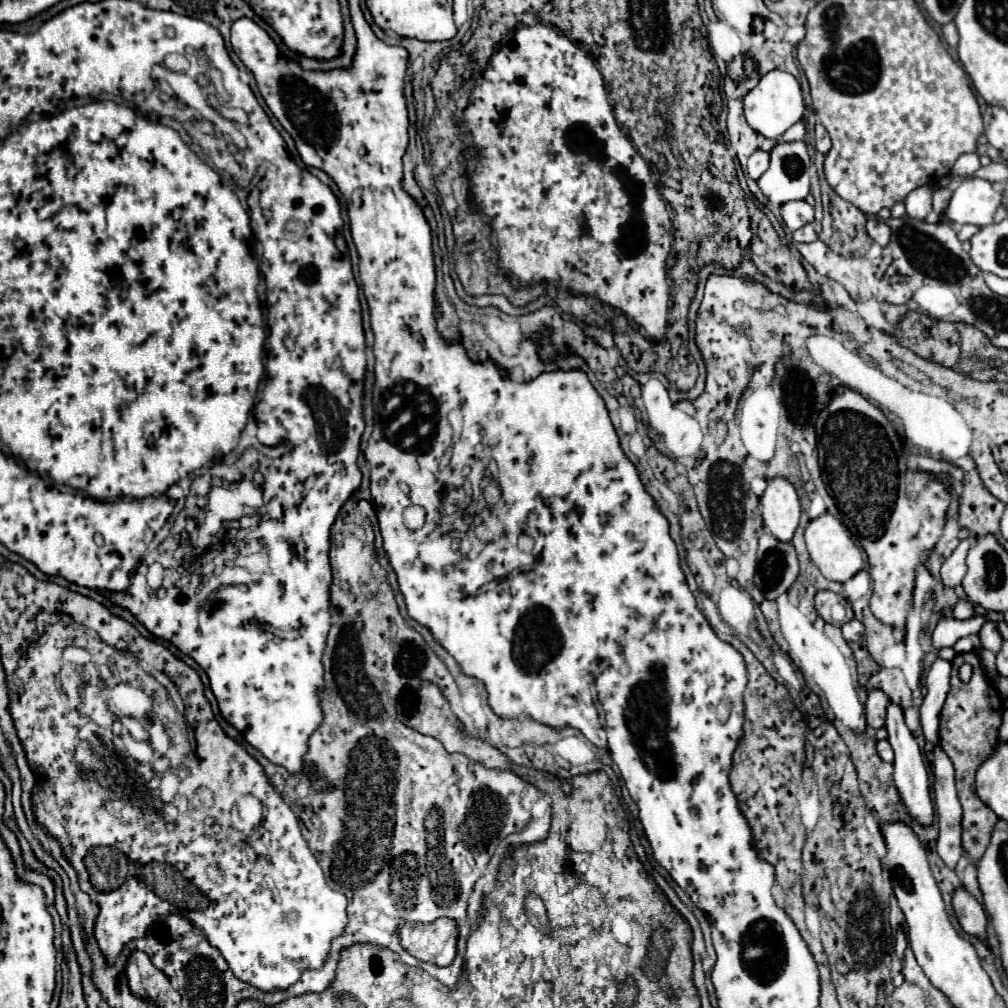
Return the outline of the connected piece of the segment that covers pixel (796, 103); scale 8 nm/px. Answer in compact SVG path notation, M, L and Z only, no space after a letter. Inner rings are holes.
M772 69L766 75L762 75L760 83L744 97L744 115L748 125L768 139L782 137L786 129L790 129L796 121L802 119L802 113L804 113L804 99L800 83L794 79L794 75L780 69Z

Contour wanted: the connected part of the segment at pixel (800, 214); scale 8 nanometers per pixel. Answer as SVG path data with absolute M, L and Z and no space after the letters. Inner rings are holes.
M790 201L782 205L782 219L790 231L804 227L806 223L814 221L814 207L806 201Z

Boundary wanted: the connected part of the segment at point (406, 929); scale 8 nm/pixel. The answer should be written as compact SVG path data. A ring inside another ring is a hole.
M442 917L432 923L404 923L398 929L400 945L420 961L450 965L456 957L458 925Z

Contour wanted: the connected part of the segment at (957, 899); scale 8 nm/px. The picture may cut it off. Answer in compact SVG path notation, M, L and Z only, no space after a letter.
M962 887L954 893L952 903L954 903L954 911L956 911L958 923L964 929L964 933L974 935L978 939L984 939L988 919L986 919L982 905L970 893L966 893Z

